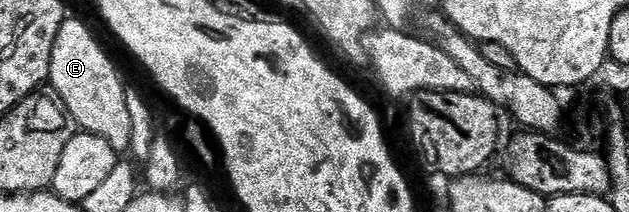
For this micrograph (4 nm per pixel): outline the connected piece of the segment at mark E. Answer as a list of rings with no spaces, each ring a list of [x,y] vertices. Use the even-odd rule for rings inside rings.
[[[74,16],[67,17],[56,36],[48,82],[49,85],[54,85],[53,93],[65,106],[66,113],[85,133],[108,140],[108,144],[112,144],[116,151],[129,151],[132,118],[125,98],[127,87],[122,84],[122,78],[118,75],[113,60],[106,55],[105,48],[94,39],[93,32]]]

